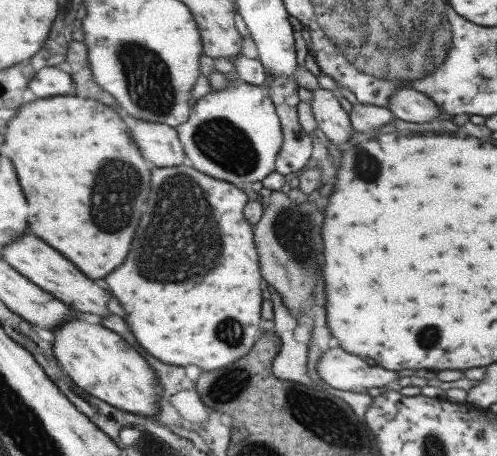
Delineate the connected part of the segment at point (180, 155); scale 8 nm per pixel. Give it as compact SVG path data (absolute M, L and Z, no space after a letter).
M127 118L126 121L139 152L151 166L169 168L187 164L185 149L172 126L139 118Z

